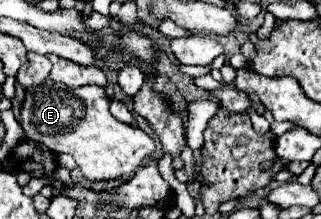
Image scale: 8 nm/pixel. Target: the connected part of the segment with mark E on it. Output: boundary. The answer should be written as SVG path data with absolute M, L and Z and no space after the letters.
M47 79L43 85L27 89L21 125L27 139L47 145L53 153L73 155L83 177L93 183L121 177L131 179L139 167L155 161L155 141L139 127L115 119L109 111L109 103L101 87L87 85L67 89Z

